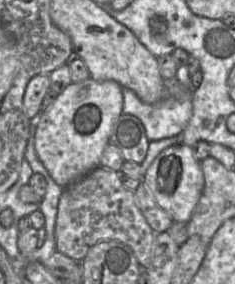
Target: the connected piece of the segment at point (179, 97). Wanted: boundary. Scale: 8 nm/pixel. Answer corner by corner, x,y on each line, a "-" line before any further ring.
176,77
164,79
164,85
166,97
153,104
144,103
133,90
123,87
122,112
123,114
136,116
142,122
149,141
170,138
180,134
188,125
193,114
193,89
182,86

